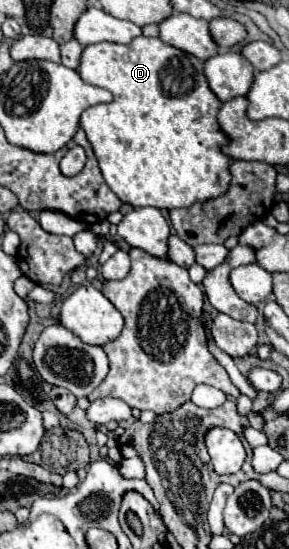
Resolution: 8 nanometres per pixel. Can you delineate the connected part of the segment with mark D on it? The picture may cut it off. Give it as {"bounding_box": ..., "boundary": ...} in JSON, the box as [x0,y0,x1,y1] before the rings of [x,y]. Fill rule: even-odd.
{"bounding_box":[77,36,231,208],"boundary":[[[139,36],[131,44],[89,44],[81,54],[77,72],[87,84],[107,88],[113,94],[111,104],[97,104],[81,114],[81,128],[93,146],[107,186],[121,202],[131,204],[133,208],[191,208],[197,202],[221,196],[221,192],[229,188],[231,158],[221,150],[229,144],[229,138],[217,124],[217,112],[223,102],[209,88],[199,58],[177,50],[159,38]]]}

